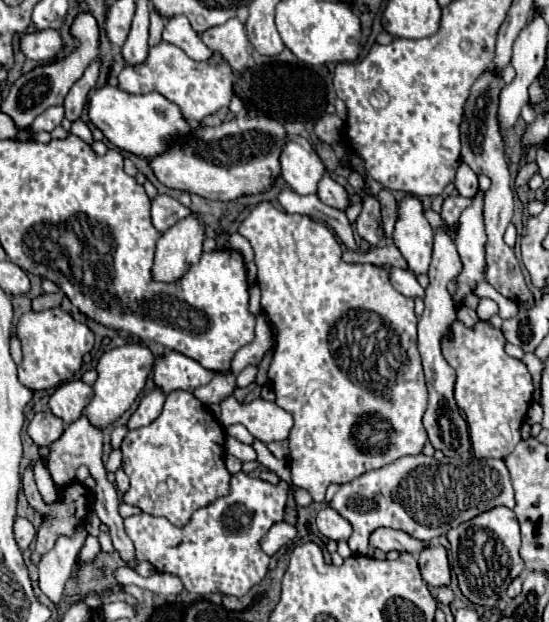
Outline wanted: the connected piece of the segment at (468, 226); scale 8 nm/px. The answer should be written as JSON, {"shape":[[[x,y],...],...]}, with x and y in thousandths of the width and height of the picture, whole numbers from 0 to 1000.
{"shape":[[[871,305],[860,318],[860,328],[838,344],[834,367],[827,376],[827,389],[834,395],[842,434],[831,444],[831,469],[823,473],[827,495],[838,498],[845,479],[863,469],[871,453],[885,444],[885,418],[882,418],[882,392],[885,392],[885,367],[882,367],[882,309]]]}

